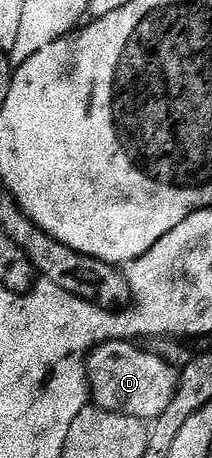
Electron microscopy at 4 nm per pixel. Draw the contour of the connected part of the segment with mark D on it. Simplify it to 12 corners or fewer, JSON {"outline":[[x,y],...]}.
{"outline":[[129,340],[84,361],[88,396],[106,412],[153,422],[179,373]]}

